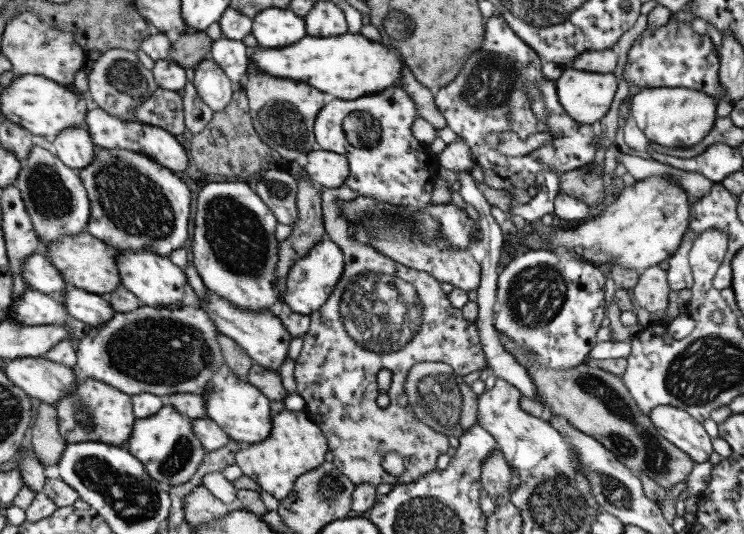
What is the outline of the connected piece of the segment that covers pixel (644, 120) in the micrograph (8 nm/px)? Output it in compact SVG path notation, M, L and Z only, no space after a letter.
M645 88L635 90L629 104L631 119L645 138L661 146L690 147L703 140L716 119L716 102L699 90L672 88Z

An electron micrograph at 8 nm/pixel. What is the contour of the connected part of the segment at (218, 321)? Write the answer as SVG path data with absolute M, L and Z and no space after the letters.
M207 288L201 296L197 297L197 300L199 300L199 310L203 310L207 317L215 323L217 331L233 339L247 353L253 363L259 364L267 370L279 370L283 360L288 356L288 344L291 336L277 317L269 311L259 313L239 311L231 302L217 296L215 292L211 292Z

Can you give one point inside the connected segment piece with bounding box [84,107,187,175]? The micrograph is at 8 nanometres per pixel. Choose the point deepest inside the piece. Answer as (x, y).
(106, 131)

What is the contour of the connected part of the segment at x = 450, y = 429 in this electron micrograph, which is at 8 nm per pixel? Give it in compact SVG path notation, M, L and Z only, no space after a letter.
M431 361L417 362L407 370L403 383L405 383L403 389L405 389L405 395L407 395L407 400L409 400L411 409L413 409L413 415L421 419L421 422L425 425L429 425L431 429L443 433L443 435L459 438L476 422L477 396L471 391L469 385L463 381L463 376L455 374L448 364Z

